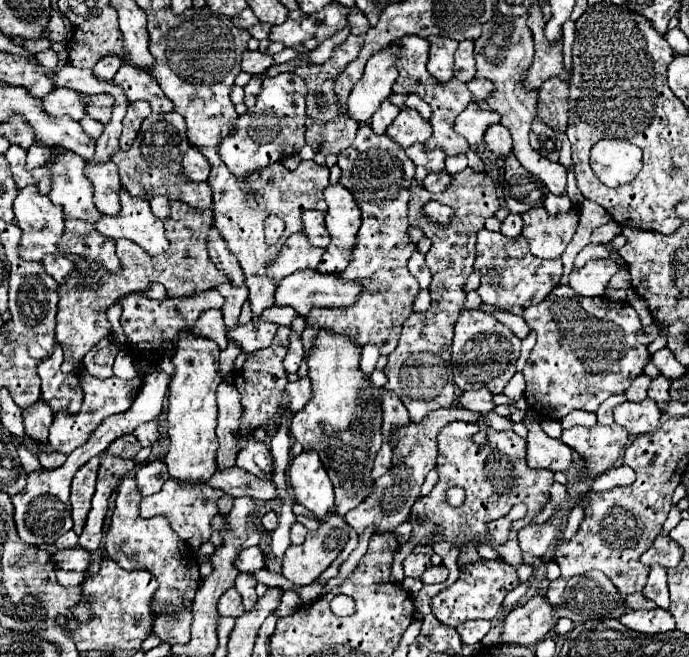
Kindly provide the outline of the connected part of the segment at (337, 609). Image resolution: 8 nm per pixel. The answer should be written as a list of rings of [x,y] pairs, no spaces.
[[[338,595],[330,602],[332,612],[337,616],[350,616],[355,612],[355,602],[345,595]]]

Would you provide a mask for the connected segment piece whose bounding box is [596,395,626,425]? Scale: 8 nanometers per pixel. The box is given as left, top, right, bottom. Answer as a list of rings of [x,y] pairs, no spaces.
[[[624,395],[608,397],[608,399],[598,407],[598,411],[596,411],[598,423],[600,423],[600,425],[610,425],[610,423],[614,423],[614,419],[612,419],[612,409],[614,409],[618,403],[622,403],[622,401],[626,401]]]

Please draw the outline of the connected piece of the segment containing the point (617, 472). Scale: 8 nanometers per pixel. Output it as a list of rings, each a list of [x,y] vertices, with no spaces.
[[[620,465],[616,469],[610,469],[606,475],[600,475],[594,483],[592,483],[592,493],[596,491],[604,491],[604,489],[612,489],[612,487],[626,487],[634,483],[634,471],[626,465]]]

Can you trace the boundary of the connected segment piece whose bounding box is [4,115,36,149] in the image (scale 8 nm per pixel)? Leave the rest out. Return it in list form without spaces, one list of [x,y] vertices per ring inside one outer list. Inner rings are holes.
[[[12,115],[12,117],[8,117],[4,123],[14,125],[14,133],[12,133],[12,137],[6,137],[12,145],[20,145],[22,149],[28,149],[28,147],[34,143],[34,139],[36,139],[34,129],[28,125],[28,121],[26,121],[24,117]]]

